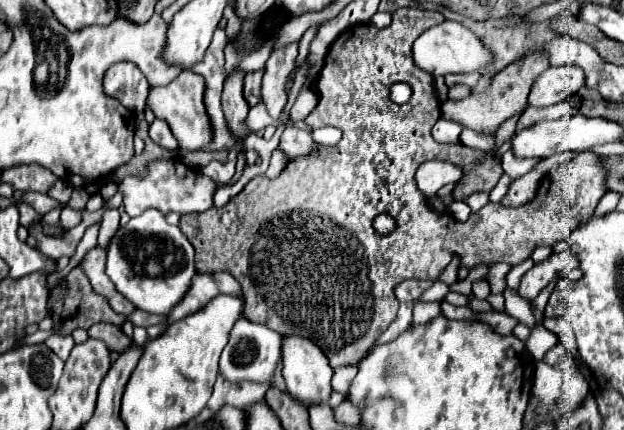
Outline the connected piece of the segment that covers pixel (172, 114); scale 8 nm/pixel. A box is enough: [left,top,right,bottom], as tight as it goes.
[147,71,213,151]

